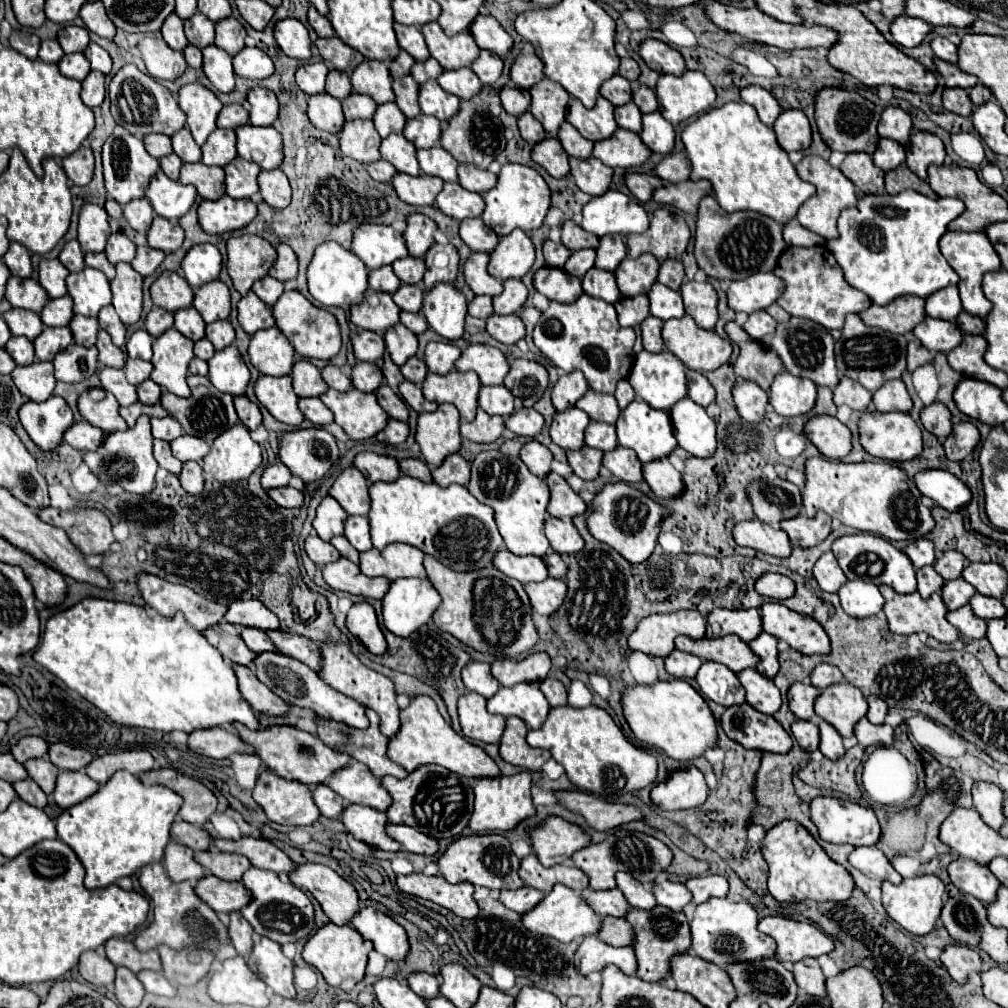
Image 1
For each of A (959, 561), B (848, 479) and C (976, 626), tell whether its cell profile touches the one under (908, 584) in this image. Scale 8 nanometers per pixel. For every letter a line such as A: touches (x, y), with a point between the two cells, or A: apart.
A: apart
B: touches (876, 535)
C: apart

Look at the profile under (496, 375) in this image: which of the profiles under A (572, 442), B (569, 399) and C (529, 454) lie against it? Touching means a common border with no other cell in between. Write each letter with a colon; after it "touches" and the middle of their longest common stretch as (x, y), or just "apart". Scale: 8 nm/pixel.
A: apart
B: apart
C: apart

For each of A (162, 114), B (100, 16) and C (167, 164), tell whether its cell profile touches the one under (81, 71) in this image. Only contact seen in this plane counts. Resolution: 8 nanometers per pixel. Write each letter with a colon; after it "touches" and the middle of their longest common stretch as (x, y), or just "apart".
A: apart
B: apart
C: apart

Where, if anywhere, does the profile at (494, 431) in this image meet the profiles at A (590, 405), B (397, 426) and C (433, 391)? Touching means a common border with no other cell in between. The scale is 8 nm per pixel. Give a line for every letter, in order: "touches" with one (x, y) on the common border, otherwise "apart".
A: apart
B: apart
C: touches (472, 419)

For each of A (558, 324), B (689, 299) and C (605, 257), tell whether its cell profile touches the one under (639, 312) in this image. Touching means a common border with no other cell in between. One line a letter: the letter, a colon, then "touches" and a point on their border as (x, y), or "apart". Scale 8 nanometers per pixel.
A: touches (617, 319)
B: apart
C: apart

